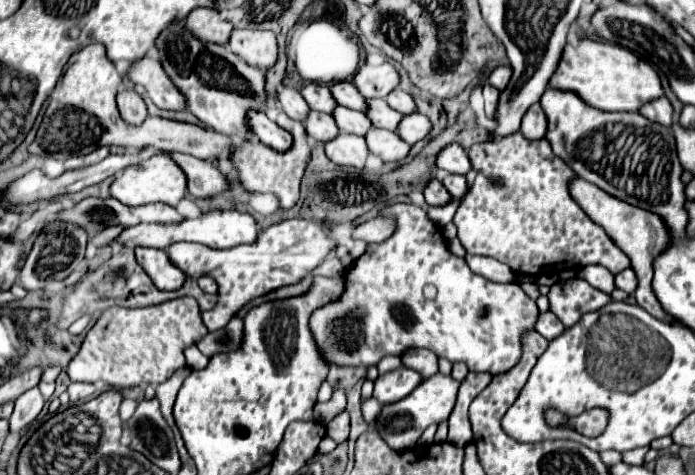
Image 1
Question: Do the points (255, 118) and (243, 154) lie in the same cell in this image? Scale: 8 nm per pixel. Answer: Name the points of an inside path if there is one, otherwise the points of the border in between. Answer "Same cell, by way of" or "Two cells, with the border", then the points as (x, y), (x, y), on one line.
Two cells, with the border (255, 139), (260, 140), (270, 149), (280, 153), (293, 148), (292, 134), (287, 129), (282, 129), (273, 118)

